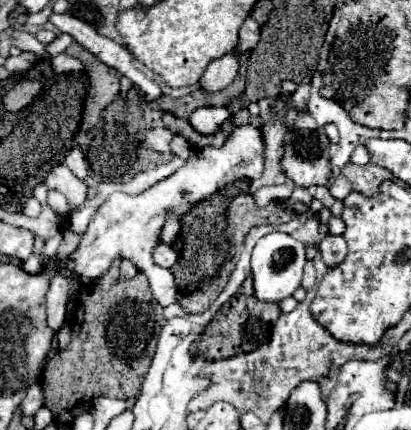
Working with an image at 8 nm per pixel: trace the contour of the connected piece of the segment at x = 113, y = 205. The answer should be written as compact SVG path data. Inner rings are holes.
M254 125L236 127L234 133L228 137L228 141L218 149L202 149L192 151L186 165L176 171L172 177L156 183L148 191L140 195L126 195L126 193L114 193L110 195L104 205L98 209L96 217L88 225L88 229L82 235L80 249L72 255L72 261L68 263L68 269L84 275L88 279L98 279L102 273L108 271L112 261L116 257L130 259L146 277L152 289L154 299L166 307L174 303L174 297L178 293L174 275L168 269L158 267L152 261L152 249L156 245L158 233L164 225L164 219L170 211L184 215L194 203L210 197L216 189L222 189L224 185L242 179L242 177L260 177L264 169L264 141L260 137L260 131ZM188 193L188 195L184 195Z

